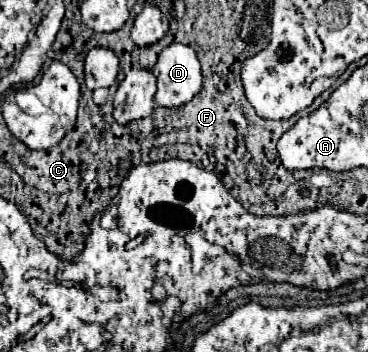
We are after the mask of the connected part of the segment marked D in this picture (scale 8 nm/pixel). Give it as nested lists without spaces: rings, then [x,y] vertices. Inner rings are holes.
[[[172,43],[158,55],[152,73],[158,79],[156,101],[164,107],[188,103],[202,87],[200,61],[196,51],[184,43]]]

